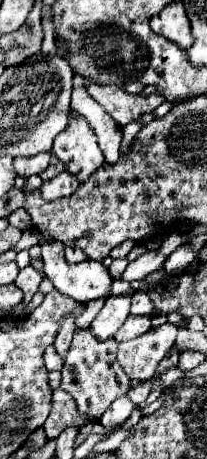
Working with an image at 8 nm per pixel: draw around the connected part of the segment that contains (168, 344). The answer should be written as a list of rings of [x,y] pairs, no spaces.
[[[164,323],[160,327],[152,327],[144,335],[120,343],[118,345],[118,363],[126,371],[130,379],[146,381],[152,379],[158,363],[170,353],[178,327],[172,323]]]

